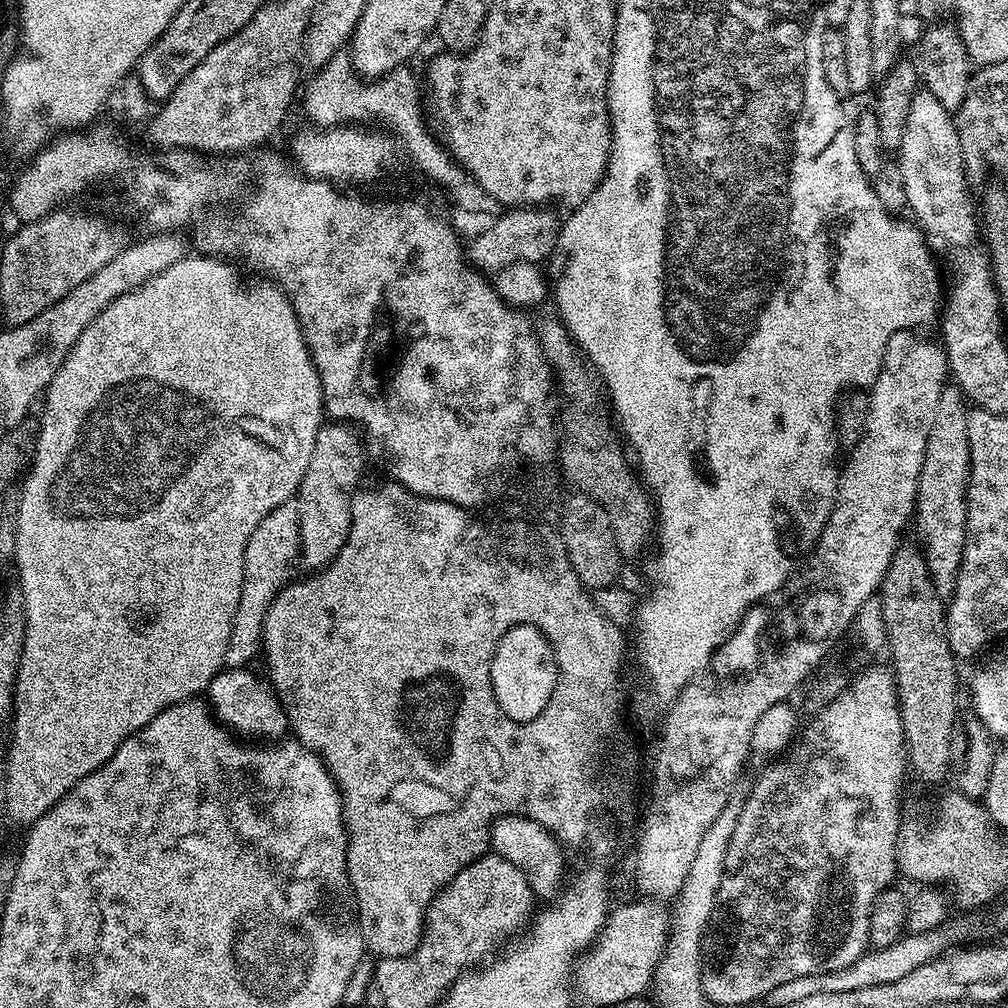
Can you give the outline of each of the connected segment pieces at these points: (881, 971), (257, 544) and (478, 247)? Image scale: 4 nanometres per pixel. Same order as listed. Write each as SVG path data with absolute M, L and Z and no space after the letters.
M949 918L936 929L925 932L913 932L905 934L891 944L889 948L873 947L858 958L849 968L827 977L827 987L834 992L849 992L850 990L862 990L870 986L882 986L886 982L898 982L898 978L906 978L910 970L918 970L926 962L944 955L949 950L963 945L976 932L976 924L972 920L956 920Z
M290 499L275 508L266 518L262 518L244 548L244 581L238 610L234 614L234 626L230 630L230 646L226 646L224 662L227 667L242 668L251 665L251 660L258 656L262 648L264 616L272 599L289 583L288 568L300 551L299 506L295 499Z
M518 206L495 217L489 223L491 225L473 240L471 246L468 246L468 256L471 263L483 271L497 272L518 260L526 260L537 264L541 263L542 259L545 261L555 251L560 225L559 218L557 219L548 210L550 209L542 206Z

